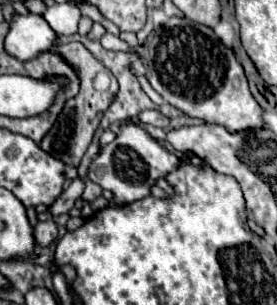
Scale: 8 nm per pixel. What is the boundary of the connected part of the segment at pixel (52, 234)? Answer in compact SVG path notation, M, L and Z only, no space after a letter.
M45 220L35 226L35 238L37 238L37 244L41 244L41 246L51 244L57 238L57 234L59 234L59 230L53 220Z

